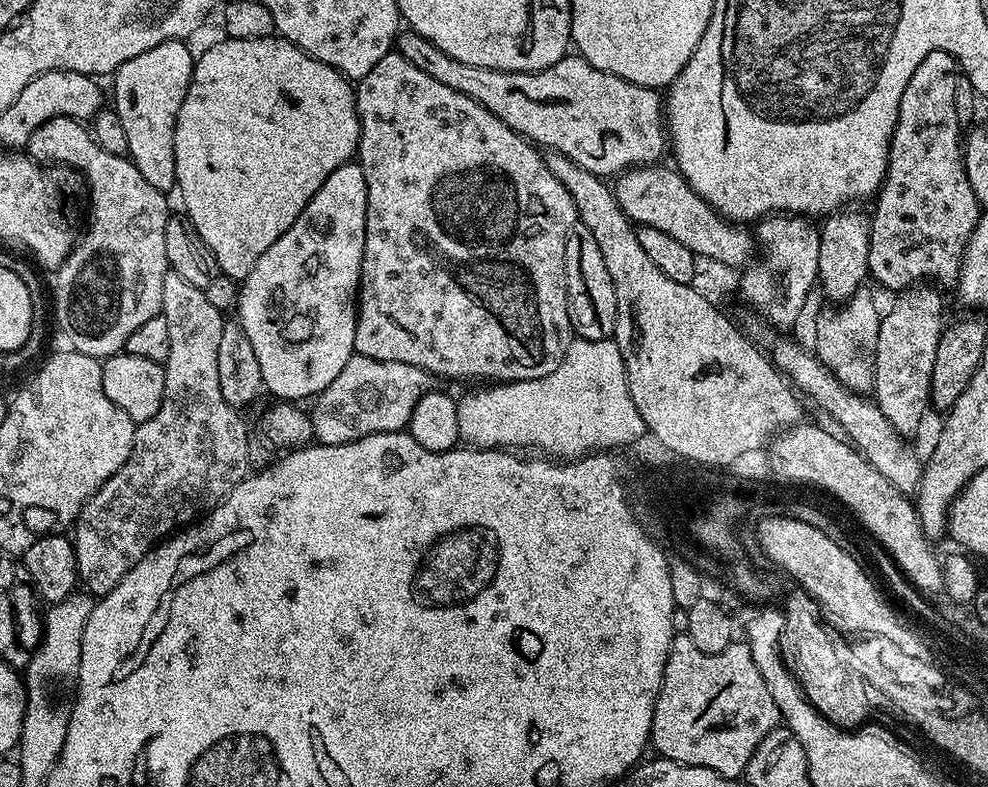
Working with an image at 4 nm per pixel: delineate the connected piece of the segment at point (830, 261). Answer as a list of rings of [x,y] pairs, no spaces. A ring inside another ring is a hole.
[[[848,206],[838,212],[823,217],[818,246],[818,288],[829,301],[848,300],[869,279],[868,259],[870,258],[870,234],[872,222],[867,211],[859,212],[859,207]]]

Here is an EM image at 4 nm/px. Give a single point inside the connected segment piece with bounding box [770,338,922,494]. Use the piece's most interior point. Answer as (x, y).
(885, 450)

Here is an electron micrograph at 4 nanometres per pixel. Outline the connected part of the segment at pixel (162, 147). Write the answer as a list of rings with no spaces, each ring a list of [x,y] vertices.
[[[167,40],[146,50],[146,54],[138,54],[138,58],[130,58],[130,62],[116,69],[116,81],[112,84],[112,92],[116,95],[114,111],[122,118],[126,130],[127,157],[138,166],[138,174],[142,174],[150,186],[165,194],[176,188],[176,115],[192,81],[194,52],[186,45],[184,40]]]

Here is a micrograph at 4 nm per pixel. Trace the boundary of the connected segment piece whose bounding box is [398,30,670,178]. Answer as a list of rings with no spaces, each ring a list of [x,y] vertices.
[[[404,30],[399,33],[398,51],[402,58],[406,58],[406,62],[418,66],[418,70],[423,70],[425,74],[430,74],[437,82],[442,82],[442,86],[450,86],[450,90],[458,90],[458,94],[466,94],[466,98],[470,98],[474,102],[478,102],[486,110],[490,110],[490,114],[494,114],[499,120],[506,122],[506,126],[510,126],[525,140],[539,146],[541,149],[562,154],[566,158],[570,158],[570,162],[578,162],[578,166],[582,166],[582,170],[590,170],[590,174],[595,176],[615,178],[630,168],[655,165],[657,162],[663,161],[660,159],[666,156],[666,149],[669,147],[670,141],[666,135],[666,104],[662,99],[661,93],[655,88],[643,88],[634,82],[626,82],[626,78],[606,74],[606,70],[598,70],[594,66],[590,66],[590,62],[579,54],[563,56],[558,62],[554,62],[554,66],[550,66],[546,70],[507,72],[506,70],[494,70],[486,66],[470,66],[470,62],[458,62],[458,58],[450,58],[450,54],[446,54],[443,50],[438,50],[438,46],[434,46],[434,42],[422,38],[422,34],[411,30]]]

